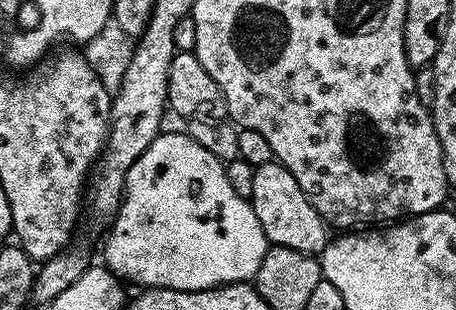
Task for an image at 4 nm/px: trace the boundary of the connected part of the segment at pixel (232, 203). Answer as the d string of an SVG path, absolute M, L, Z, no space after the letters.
M184 131L168 132L158 134L126 175L124 202L111 222L112 234L104 245L103 264L125 282L133 281L139 287L150 289L177 289L189 293L251 282L270 247L262 223L258 223L258 215L254 215L251 200L230 187L225 162L210 155L202 143Z

